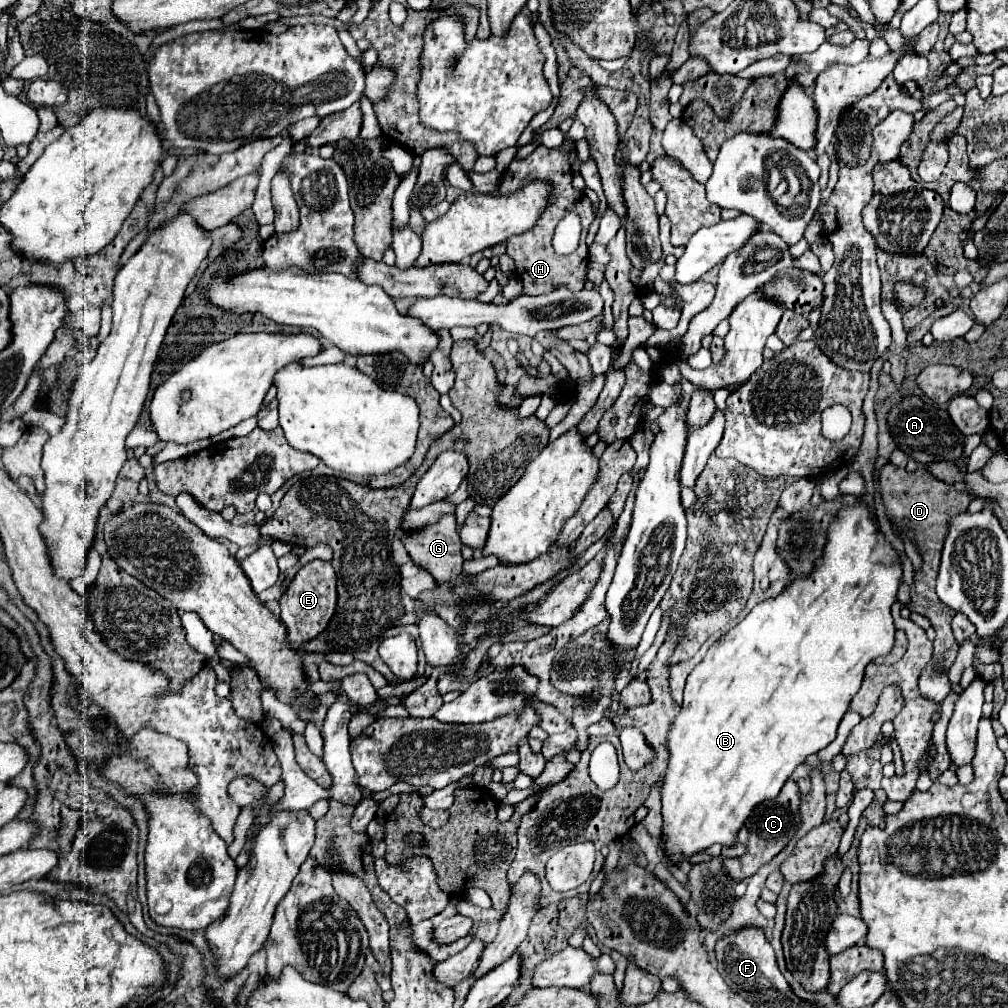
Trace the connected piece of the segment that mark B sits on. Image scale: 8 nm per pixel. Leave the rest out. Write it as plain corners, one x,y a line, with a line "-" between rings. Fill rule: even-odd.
860,503
854,509
842,509
838,513
838,517
832,521
830,529
828,529
828,543
824,547
824,557
816,561
816,567
814,567
812,575
794,577
792,585
788,585
784,589
784,593
780,593
776,599
766,599
764,603
756,605
746,615
746,619
742,623
738,623
734,629
730,629
726,635
722,635
708,649
708,655
702,659
702,663
698,663
694,667
694,671
688,675
682,709
670,725
670,733
666,735
666,747
668,747
670,757
668,757
668,767
664,771
664,781
662,781
660,795
662,795
662,843
664,843
664,853
666,853
670,863
680,865
682,861
688,861
692,855
706,851
714,843
720,843
724,847
734,845
736,835
738,835
740,827
744,825
744,821
748,819
750,811
758,803
762,803
766,799
774,799
780,793
780,789
784,787
790,773
800,763
804,763
810,755
818,753
830,741
834,741
838,723
840,723
842,715
848,711
848,705
850,705
852,697
858,693
858,689
862,685
866,665
870,661
874,661
874,657
888,655
892,645
894,645
896,629
894,629
894,623
892,623
890,607
896,601
900,581
902,581
900,559
898,559
896,551
892,549
892,545
886,541
886,537
878,531
878,523
870,517
868,507
864,503

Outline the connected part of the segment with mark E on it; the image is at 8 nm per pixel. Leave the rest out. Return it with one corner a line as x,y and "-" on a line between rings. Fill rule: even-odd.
310,561
304,565
294,579
290,581
288,589
280,597
280,621
286,627
288,641
292,645
302,645
322,633
328,621
334,615
336,607
336,573
328,561

